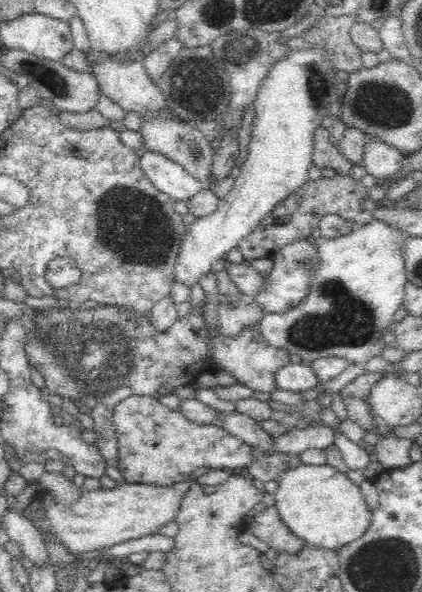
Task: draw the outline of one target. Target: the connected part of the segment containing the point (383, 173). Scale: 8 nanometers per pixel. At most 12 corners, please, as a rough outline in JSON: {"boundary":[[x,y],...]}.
{"boundary":[[375,137],[366,139],[363,166],[379,183],[403,178],[404,157]]}

